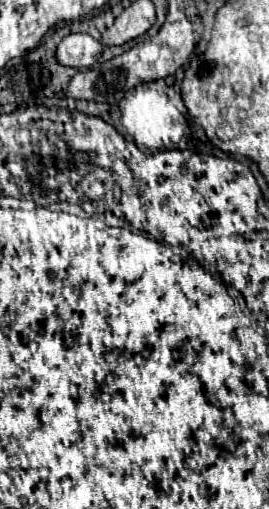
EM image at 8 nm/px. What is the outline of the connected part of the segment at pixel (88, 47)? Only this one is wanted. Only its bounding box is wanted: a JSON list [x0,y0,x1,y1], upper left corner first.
[56,33,102,67]

